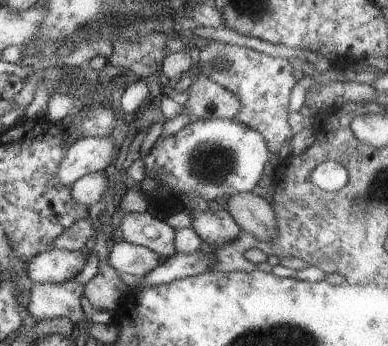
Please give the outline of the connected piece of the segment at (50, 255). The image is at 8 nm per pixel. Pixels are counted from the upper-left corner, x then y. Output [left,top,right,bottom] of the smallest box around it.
[27,248,86,283]

